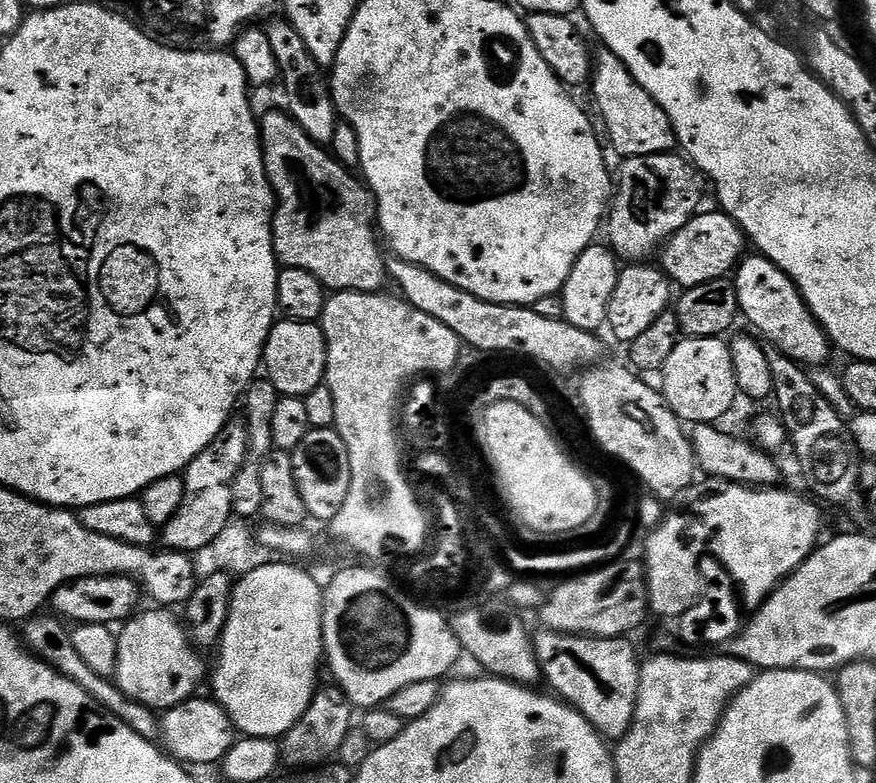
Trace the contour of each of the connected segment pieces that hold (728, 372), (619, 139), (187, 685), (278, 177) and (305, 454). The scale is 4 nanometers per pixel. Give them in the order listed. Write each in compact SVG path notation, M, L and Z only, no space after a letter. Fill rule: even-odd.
M715 336L681 339L674 354L666 358L663 376L662 395L665 402L673 414L688 426L715 425L731 410L732 403L738 400L734 362L730 358L728 344Z
M607 50L595 53L594 71L590 77L591 88L596 108L608 131L608 140L620 158L671 152L677 147L676 131L662 106L658 106L658 102L654 102L654 98L650 98L646 90L642 90L628 67L614 53Z
M152 606L149 607L149 612L144 612L145 610L137 611L136 615L132 617L131 620L127 621L119 629L118 635L116 637L116 641L118 642L118 662L116 663L116 675L114 677L114 683L120 687L120 689L126 693L130 698L134 698L140 704L146 705L147 708L151 708L153 710L167 710L169 708L173 708L174 706L178 706L182 702L186 702L187 700L193 699L197 695L196 692L200 688L200 683L205 683L206 680L206 668L204 672L204 660L200 655L202 655L201 649L197 647L194 643L191 636L188 635L187 627L182 623L181 617L177 615L175 616L175 611L165 610L160 606Z
M287 111L268 112L259 117L258 123L266 174L278 201L272 213L272 245L277 261L283 267L301 268L314 274L314 278L318 278L325 289L332 292L381 291L385 287L383 284L389 283L390 277L385 264L386 256L380 253L381 241L370 211L369 189L359 179L356 181L352 177L355 175L342 167L327 147L313 141L310 134Z
M335 427L313 428L298 442L292 452L294 462L294 478L298 482L298 494L302 494L302 502L306 502L306 510L314 521L330 522L342 510L342 502L346 502L346 494L350 494L350 450L343 436Z

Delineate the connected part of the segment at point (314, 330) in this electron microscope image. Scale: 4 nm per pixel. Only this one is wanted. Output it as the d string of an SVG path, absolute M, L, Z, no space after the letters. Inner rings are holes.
M281 319L272 325L272 333L264 347L262 368L267 379L280 392L281 396L299 396L310 394L320 384L325 383L328 371L328 347L324 341L324 332L316 322Z

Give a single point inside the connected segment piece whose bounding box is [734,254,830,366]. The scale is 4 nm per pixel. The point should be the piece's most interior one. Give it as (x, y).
(767, 297)

